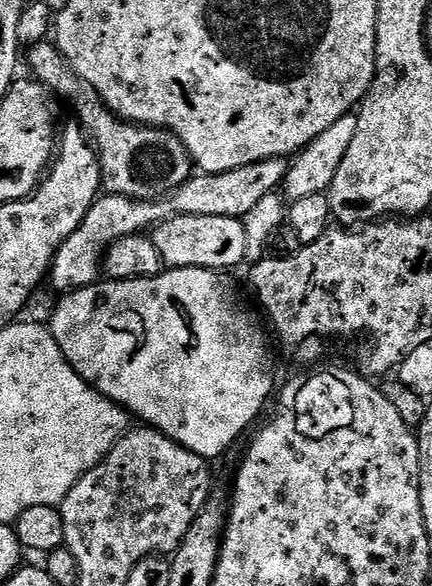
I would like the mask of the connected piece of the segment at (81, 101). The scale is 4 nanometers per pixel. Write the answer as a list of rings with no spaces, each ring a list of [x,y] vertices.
[[[52,40],[41,41],[32,46],[28,53],[29,69],[33,72],[30,74],[41,79],[46,73],[49,78],[44,78],[45,88],[50,94],[69,101],[70,107],[77,112],[76,120],[97,150],[97,158],[101,164],[101,184],[106,194],[130,197],[136,201],[159,201],[174,193],[180,185],[194,176],[195,166],[189,158],[187,147],[170,129],[156,129],[154,125],[134,125],[132,121],[122,121],[117,114],[106,109],[97,93],[75,75]]]

